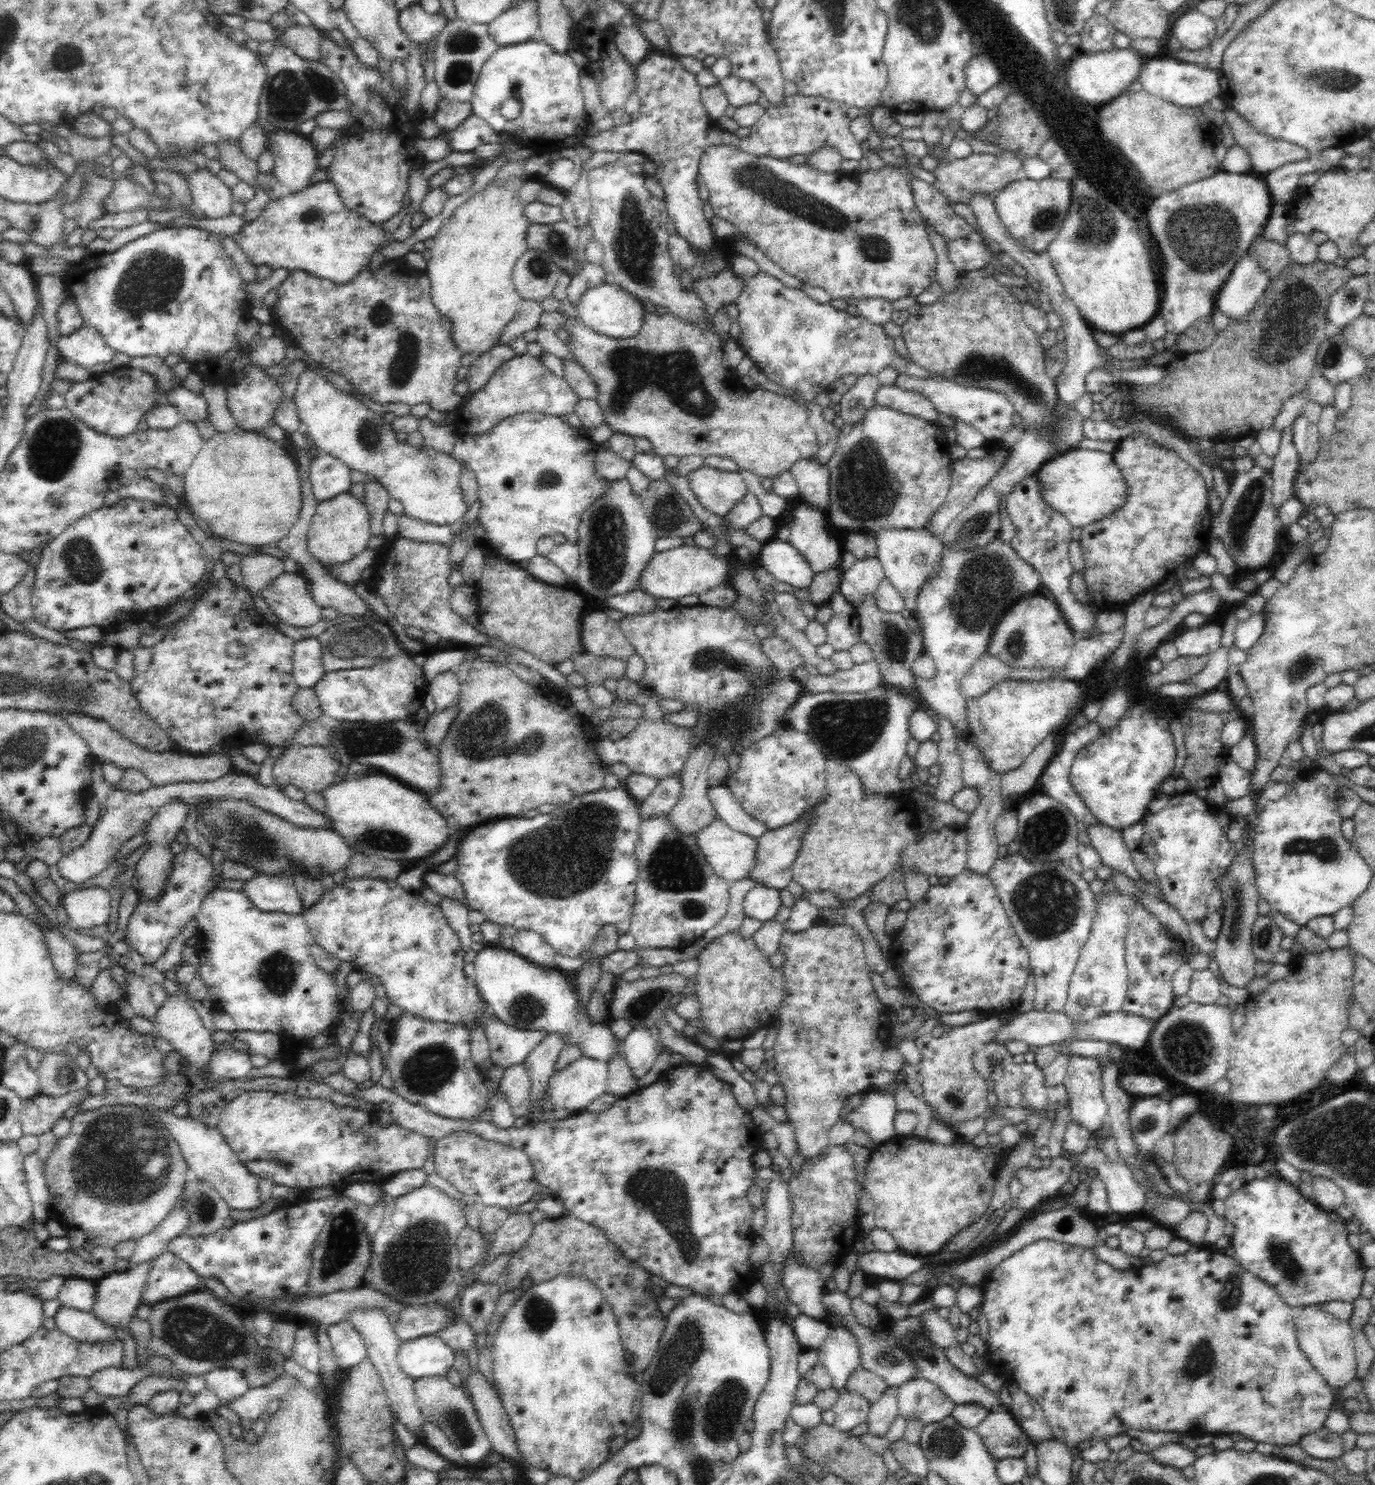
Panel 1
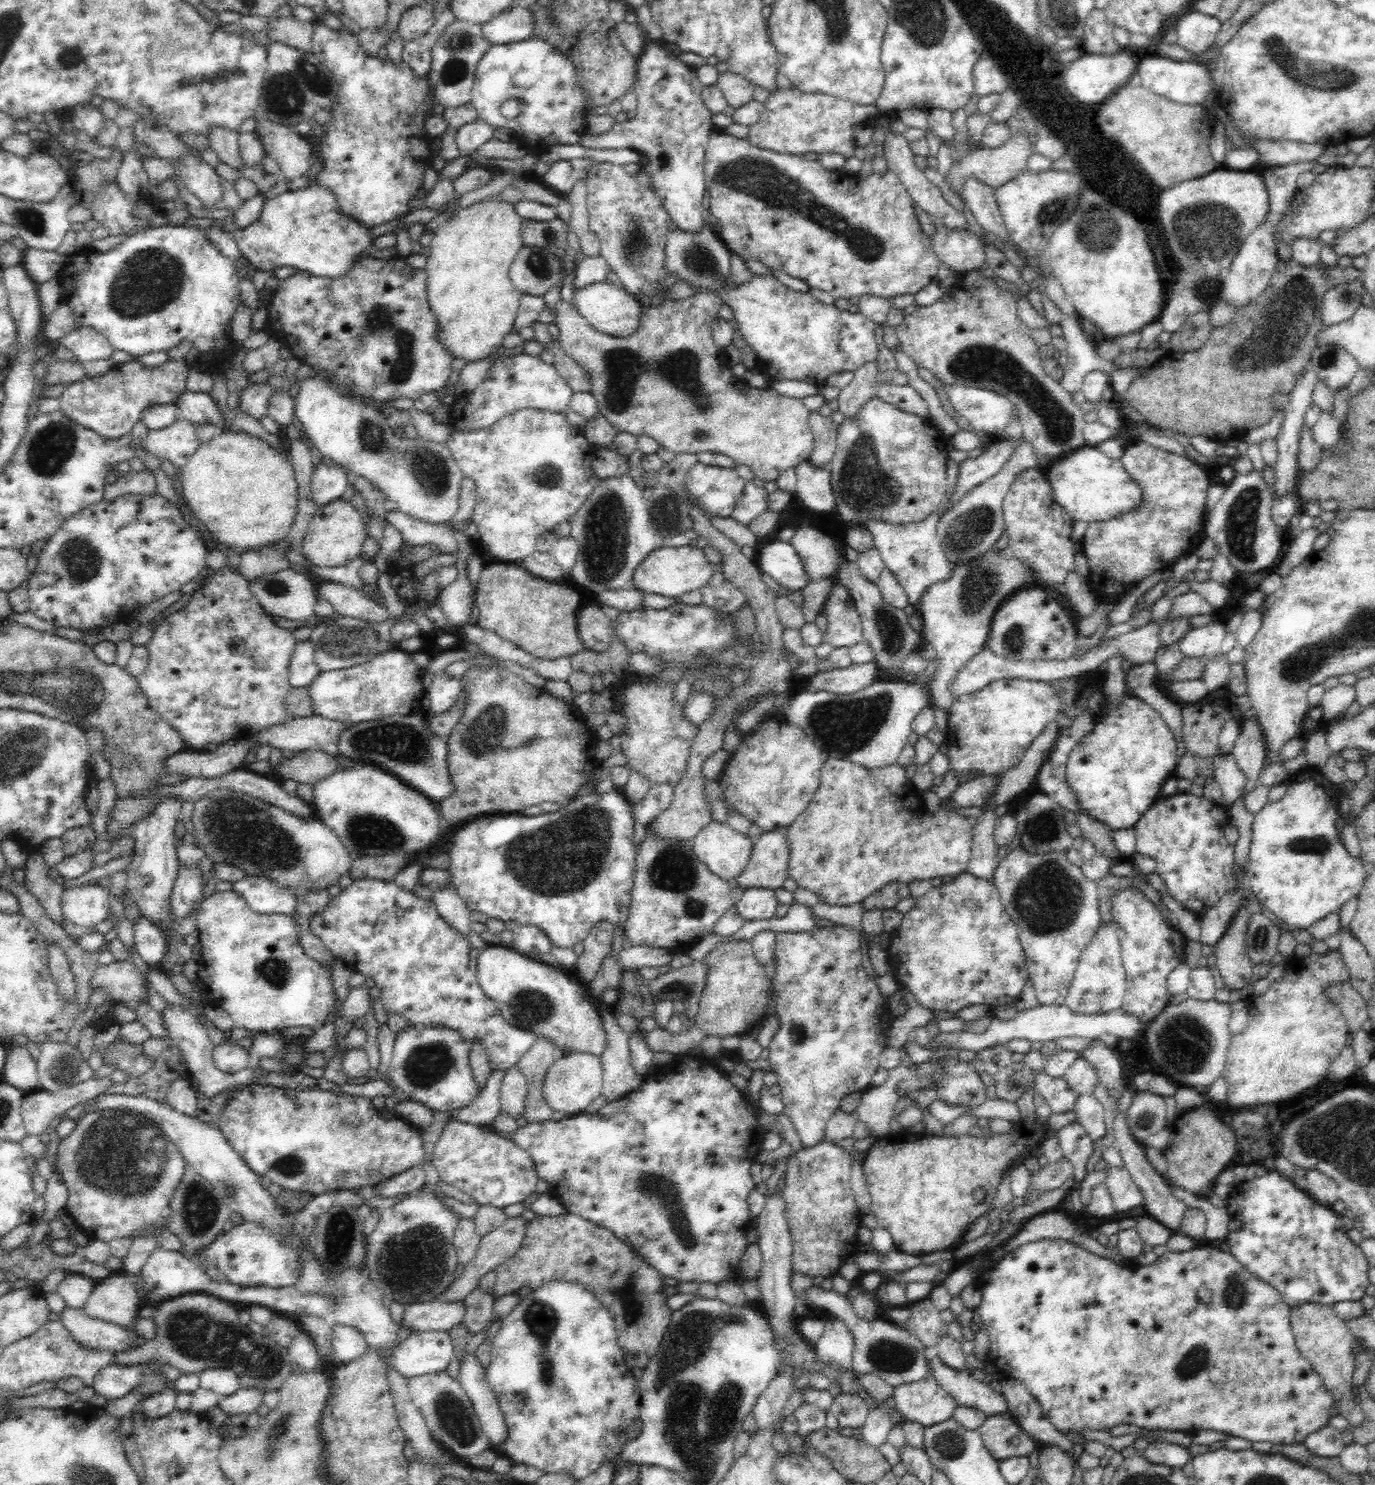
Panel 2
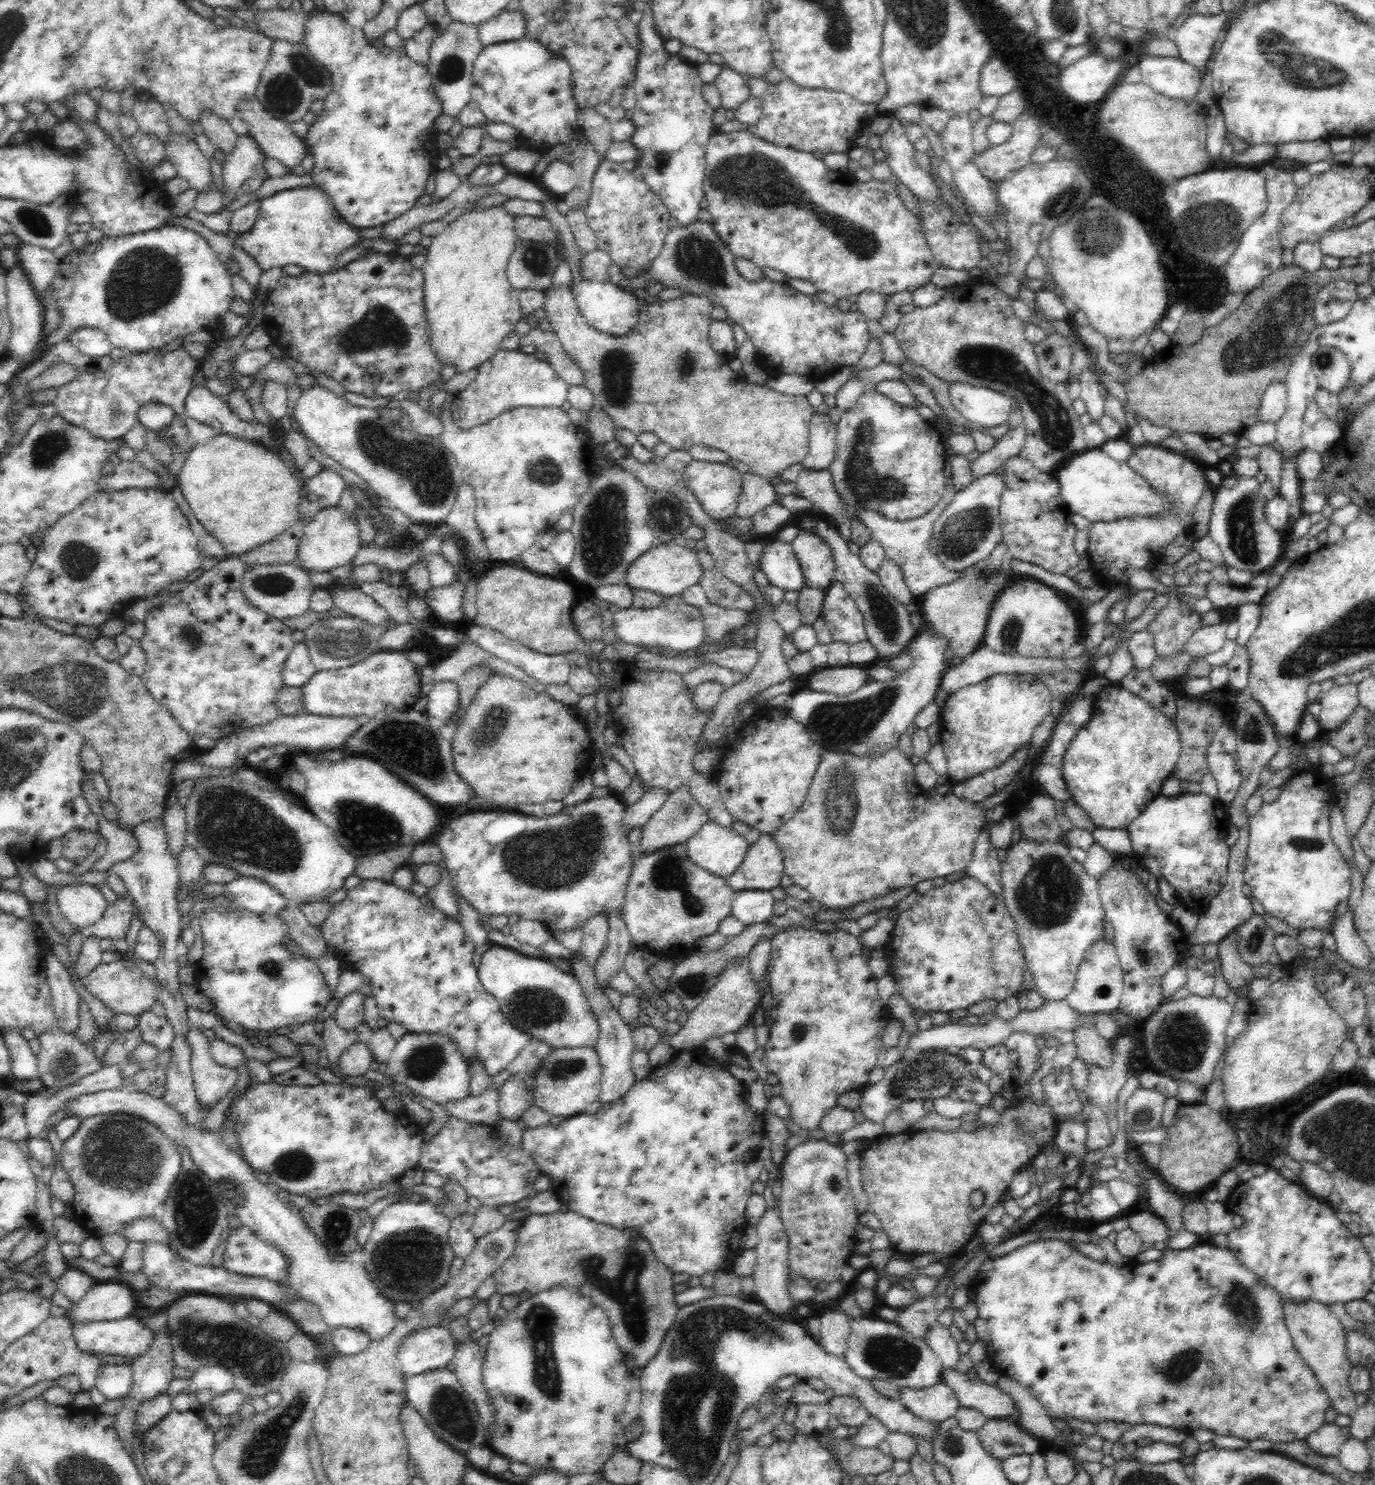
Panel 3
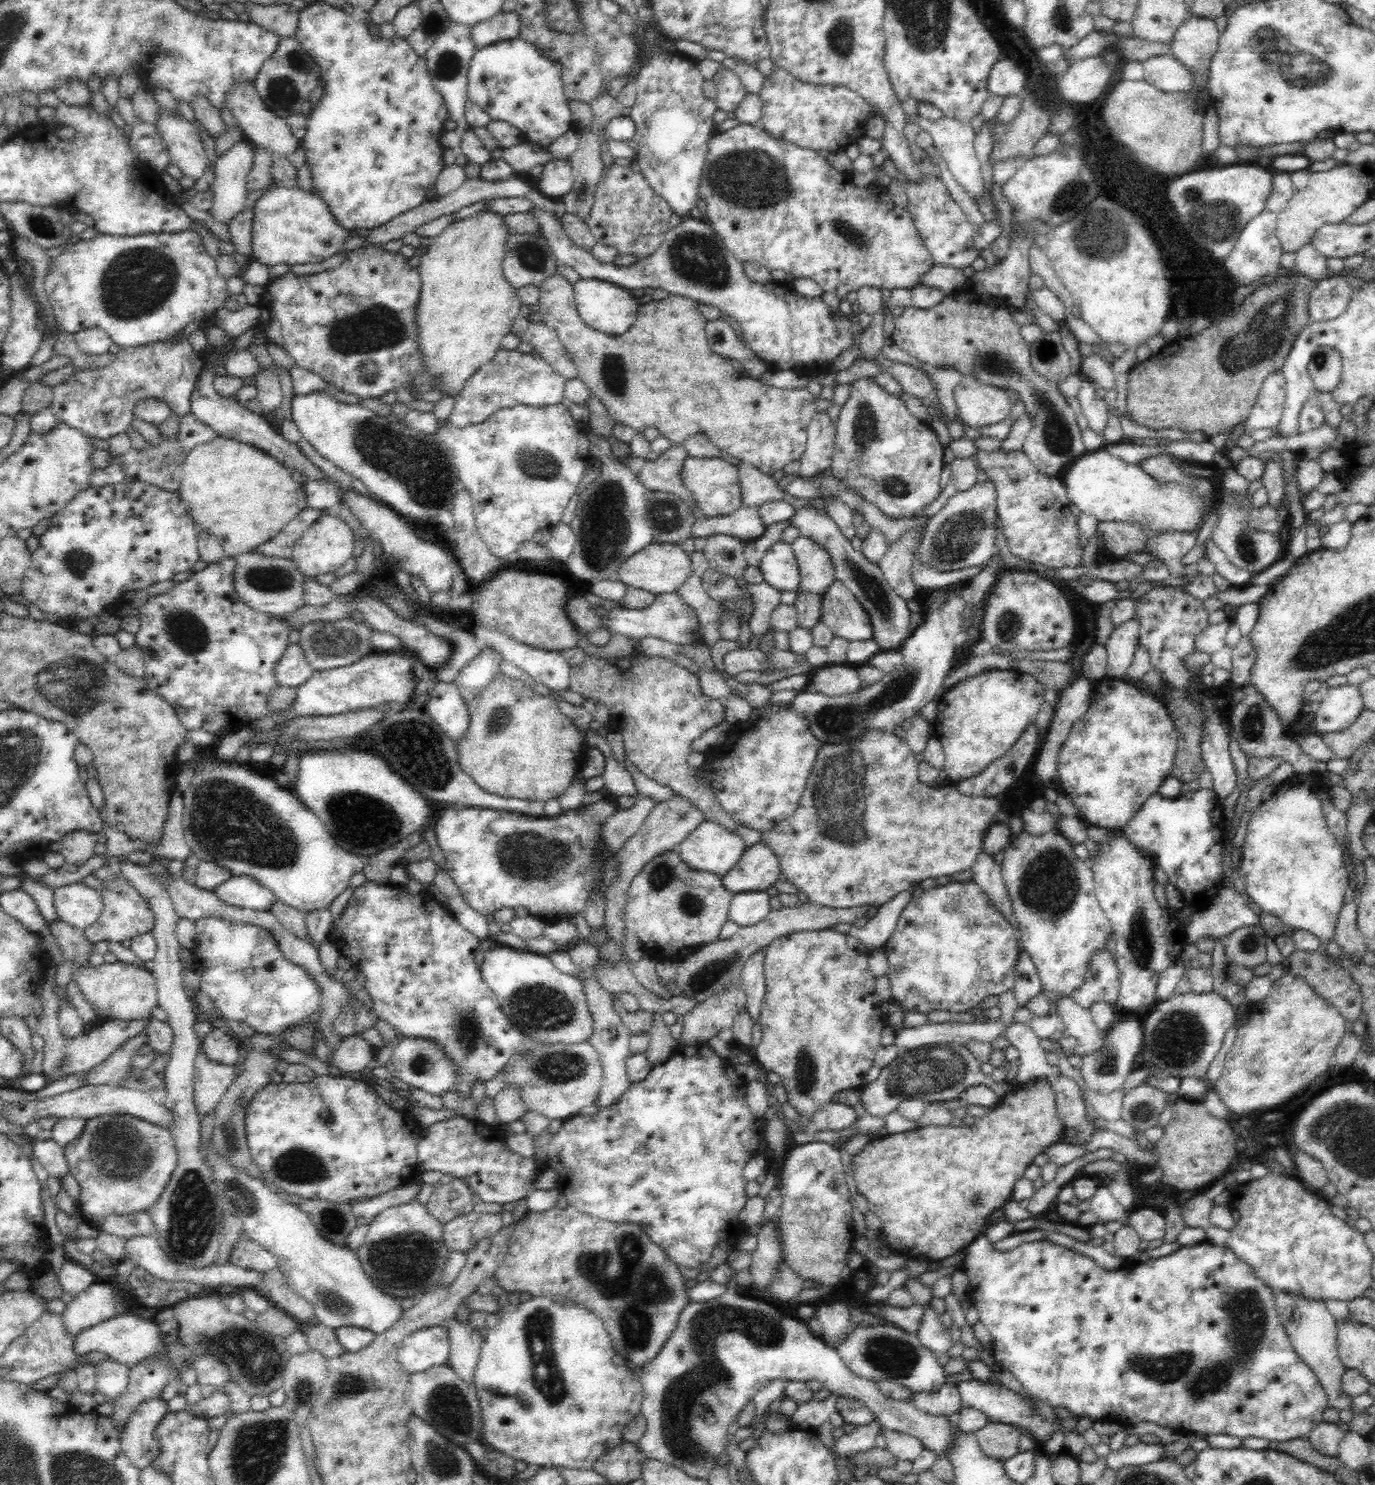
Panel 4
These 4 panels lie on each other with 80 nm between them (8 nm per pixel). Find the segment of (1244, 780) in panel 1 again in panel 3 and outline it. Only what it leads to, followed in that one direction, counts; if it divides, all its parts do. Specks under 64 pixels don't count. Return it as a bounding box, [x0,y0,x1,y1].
[1206,739,1241,806]

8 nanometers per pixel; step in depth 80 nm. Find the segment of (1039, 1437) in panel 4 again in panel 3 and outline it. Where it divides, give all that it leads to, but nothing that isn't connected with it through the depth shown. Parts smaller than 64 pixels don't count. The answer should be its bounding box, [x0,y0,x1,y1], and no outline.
[941,1369,1019,1422]

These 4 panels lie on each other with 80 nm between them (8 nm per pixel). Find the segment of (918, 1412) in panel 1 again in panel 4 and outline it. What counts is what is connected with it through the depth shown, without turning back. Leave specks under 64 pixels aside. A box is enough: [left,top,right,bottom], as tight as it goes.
[909,1383,963,1416]

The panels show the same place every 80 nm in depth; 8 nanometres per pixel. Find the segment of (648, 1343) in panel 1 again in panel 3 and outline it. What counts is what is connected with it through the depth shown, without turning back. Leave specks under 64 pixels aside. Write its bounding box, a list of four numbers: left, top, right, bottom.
[492,1209,680,1368]

